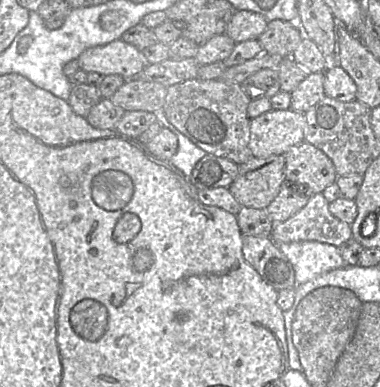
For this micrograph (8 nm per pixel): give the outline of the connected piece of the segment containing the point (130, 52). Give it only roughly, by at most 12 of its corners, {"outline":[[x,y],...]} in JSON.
{"outline":[[121,39],[88,48],[80,70],[117,74],[125,82],[148,65]]}

